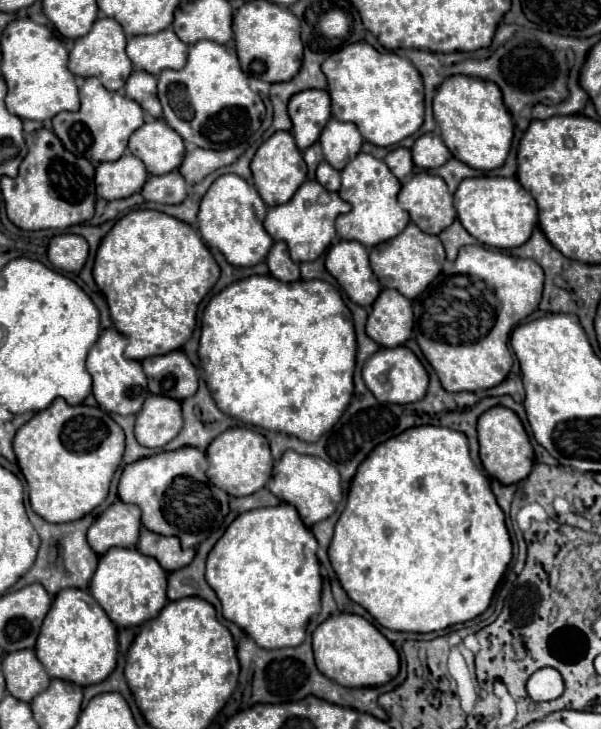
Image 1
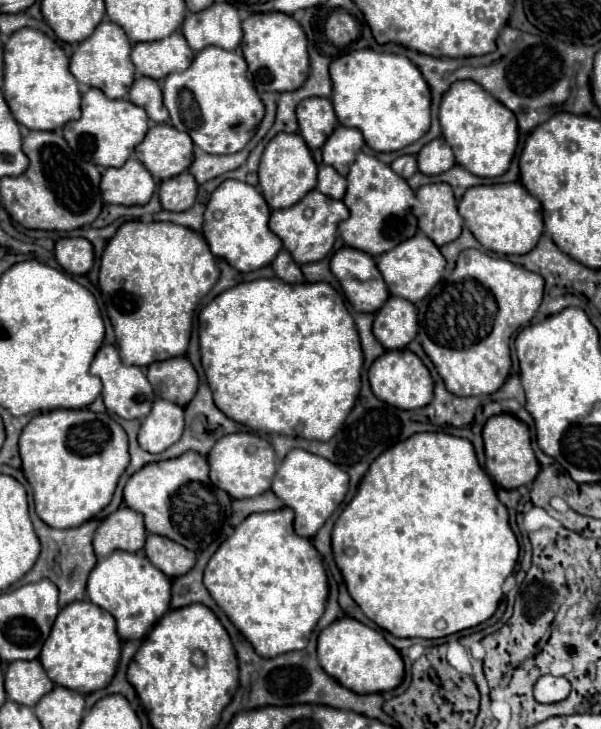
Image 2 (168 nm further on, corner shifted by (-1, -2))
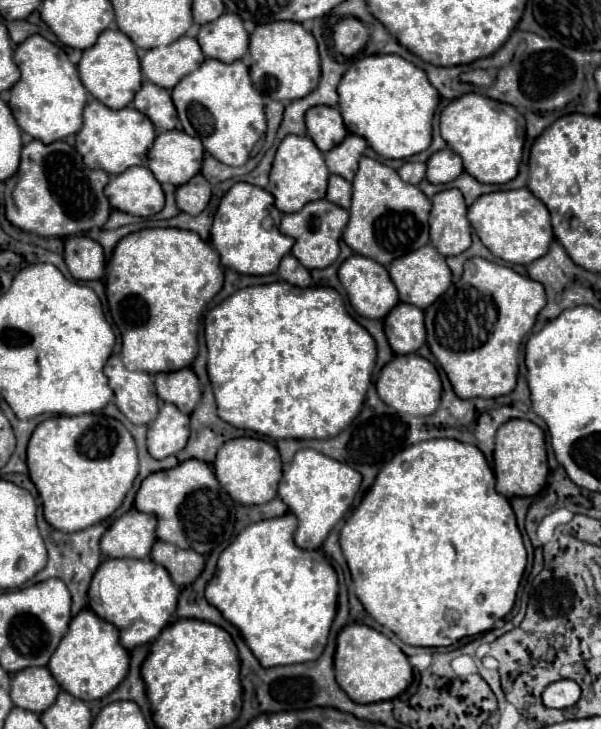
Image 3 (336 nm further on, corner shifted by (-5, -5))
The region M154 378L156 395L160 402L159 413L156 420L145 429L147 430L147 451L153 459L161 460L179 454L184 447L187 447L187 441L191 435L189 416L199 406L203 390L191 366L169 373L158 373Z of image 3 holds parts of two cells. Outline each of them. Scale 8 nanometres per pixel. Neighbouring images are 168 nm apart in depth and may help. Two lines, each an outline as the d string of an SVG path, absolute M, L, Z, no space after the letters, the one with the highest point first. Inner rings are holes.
M191 366L169 373L155 374L156 395L160 403L173 403L190 416L202 400L203 390Z
M160 403L156 420L147 430L147 451L153 459L161 460L179 454L187 447L191 435L189 415L180 411L173 403Z

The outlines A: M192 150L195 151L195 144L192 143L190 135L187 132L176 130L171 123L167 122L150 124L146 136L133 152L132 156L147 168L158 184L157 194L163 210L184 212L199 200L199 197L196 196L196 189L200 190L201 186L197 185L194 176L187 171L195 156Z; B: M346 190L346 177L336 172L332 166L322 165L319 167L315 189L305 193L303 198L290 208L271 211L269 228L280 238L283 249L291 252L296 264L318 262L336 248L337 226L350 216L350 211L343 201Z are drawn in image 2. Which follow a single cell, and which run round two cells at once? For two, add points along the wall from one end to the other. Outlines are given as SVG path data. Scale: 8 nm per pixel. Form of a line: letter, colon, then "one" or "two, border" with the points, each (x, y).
A: two, border (186, 171), (181, 171), (157, 183)
B: two, border (315, 189), (317, 188), (335, 199), (342, 200)

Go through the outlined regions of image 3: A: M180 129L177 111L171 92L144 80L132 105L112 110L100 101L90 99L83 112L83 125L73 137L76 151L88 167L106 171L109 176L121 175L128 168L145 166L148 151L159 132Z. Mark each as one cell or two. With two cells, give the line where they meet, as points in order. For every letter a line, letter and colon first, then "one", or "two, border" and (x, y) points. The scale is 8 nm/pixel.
A: two, border (131, 105), (145, 114), (158, 132)

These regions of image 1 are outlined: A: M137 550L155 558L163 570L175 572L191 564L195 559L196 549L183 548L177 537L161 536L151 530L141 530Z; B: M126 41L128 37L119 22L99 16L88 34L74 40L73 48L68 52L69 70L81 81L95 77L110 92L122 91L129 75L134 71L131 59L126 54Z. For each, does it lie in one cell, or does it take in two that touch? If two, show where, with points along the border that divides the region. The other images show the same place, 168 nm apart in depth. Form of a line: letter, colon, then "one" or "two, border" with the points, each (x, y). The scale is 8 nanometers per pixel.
A: one
B: one

